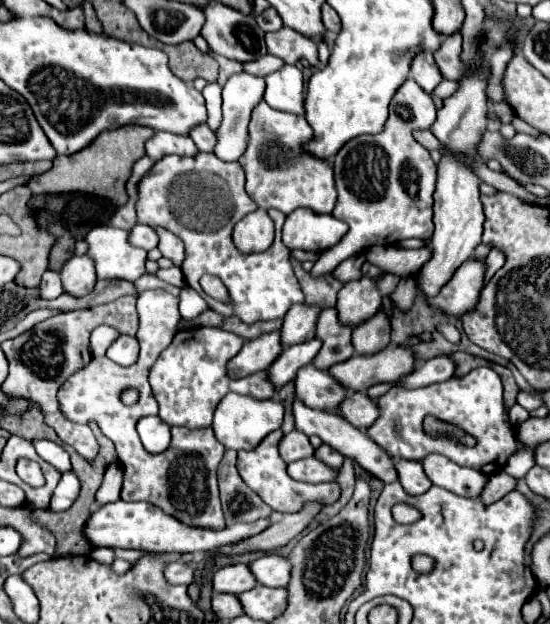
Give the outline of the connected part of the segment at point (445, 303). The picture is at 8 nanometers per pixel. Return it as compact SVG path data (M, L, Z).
M469 260L441 288L439 296L429 298L429 302L443 312L451 316L461 316L469 310L473 310L473 304L477 304L477 296L483 290L483 274L485 274L485 262L481 260Z

